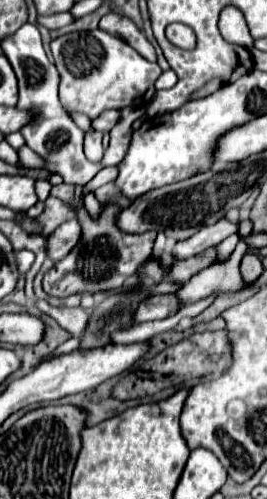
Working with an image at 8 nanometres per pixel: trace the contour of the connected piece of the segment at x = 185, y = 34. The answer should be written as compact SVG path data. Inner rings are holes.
M172 23L166 30L170 32L170 42L174 45L186 50L196 46L196 36L190 27L181 23Z

